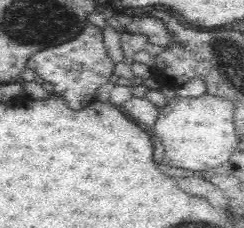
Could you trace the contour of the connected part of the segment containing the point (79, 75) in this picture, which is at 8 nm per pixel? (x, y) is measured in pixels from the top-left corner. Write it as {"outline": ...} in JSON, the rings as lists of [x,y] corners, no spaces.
{"outline":[[[89,22],[78,34],[65,43],[45,48],[31,55],[27,63],[36,75],[53,83],[54,93],[61,96],[71,109],[83,109],[96,99],[95,90],[109,81],[114,70],[113,60],[107,56],[103,44],[103,32]]]}

